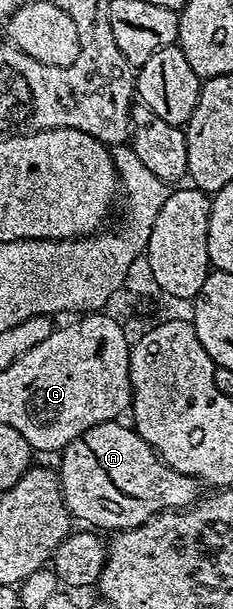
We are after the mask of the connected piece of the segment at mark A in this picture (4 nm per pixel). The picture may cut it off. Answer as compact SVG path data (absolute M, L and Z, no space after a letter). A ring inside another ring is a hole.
M121 421L105 422L88 428L76 440L72 440L60 452L62 458L56 465L58 483L62 486L62 495L71 519L80 521L95 531L131 530L144 524L152 516L163 514L166 510L185 510L197 503L200 498L199 483L193 478L176 472L161 458L154 449L134 431L133 425L121 426Z

